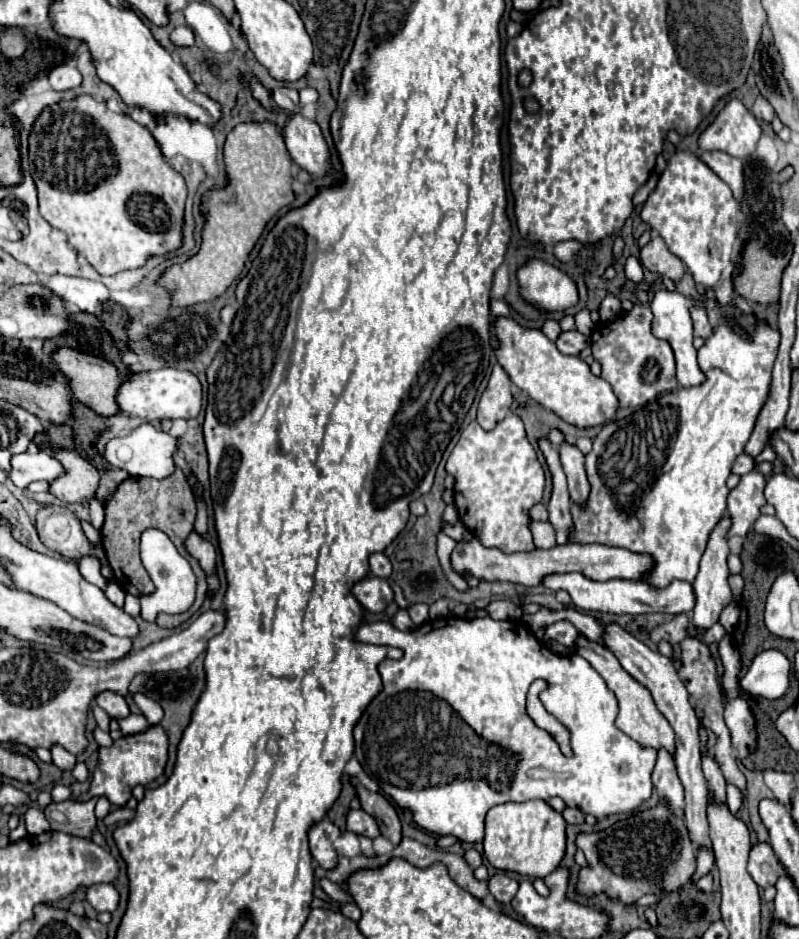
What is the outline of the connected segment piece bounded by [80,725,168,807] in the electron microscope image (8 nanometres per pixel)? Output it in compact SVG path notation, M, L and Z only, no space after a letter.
M150 725L146 731L136 735L120 737L112 743L112 747L98 749L98 763L90 777L90 789L80 797L80 801L90 797L108 797L112 805L124 807L132 797L132 789L136 785L148 785L158 779L168 763L168 735L162 725Z

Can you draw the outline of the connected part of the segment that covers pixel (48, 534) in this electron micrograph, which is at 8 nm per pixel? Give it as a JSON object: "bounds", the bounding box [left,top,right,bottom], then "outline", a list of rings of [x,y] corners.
{"bounds":[36,505,114,581],"outline":[[[44,505],[36,515],[36,531],[40,541],[60,553],[66,559],[78,561],[82,557],[98,557],[102,563],[102,575],[110,581],[114,579],[112,567],[108,565],[106,553],[102,543],[90,543],[82,531],[80,519],[66,507],[52,507]]]}

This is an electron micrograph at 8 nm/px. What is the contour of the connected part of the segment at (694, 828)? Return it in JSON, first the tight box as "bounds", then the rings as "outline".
{"bounds":[602,623,710,847],"outline":[[[608,623],[604,625],[602,631],[602,641],[604,645],[616,655],[616,659],[620,661],[620,665],[638,681],[642,683],[646,689],[652,691],[652,697],[656,701],[656,707],[662,711],[662,715],[670,721],[674,733],[676,733],[676,753],[674,753],[674,761],[678,767],[678,777],[684,785],[686,791],[686,807],[684,807],[684,819],[686,819],[686,827],[690,831],[692,843],[694,845],[702,845],[702,847],[710,847],[710,839],[708,839],[708,821],[706,821],[706,779],[702,773],[702,759],[700,759],[700,721],[696,719],[696,713],[692,711],[692,705],[688,703],[688,691],[684,687],[684,683],[680,681],[672,661],[664,655],[660,655],[658,651],[648,649],[642,641],[638,641],[634,635],[630,635],[626,629],[622,629],[618,623]]]}

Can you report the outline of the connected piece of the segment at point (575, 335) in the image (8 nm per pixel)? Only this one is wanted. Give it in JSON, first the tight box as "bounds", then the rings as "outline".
{"bounds":[556,331,588,355],"outline":[[[562,331],[556,339],[556,347],[566,355],[578,355],[588,345],[588,339],[578,331]]]}

